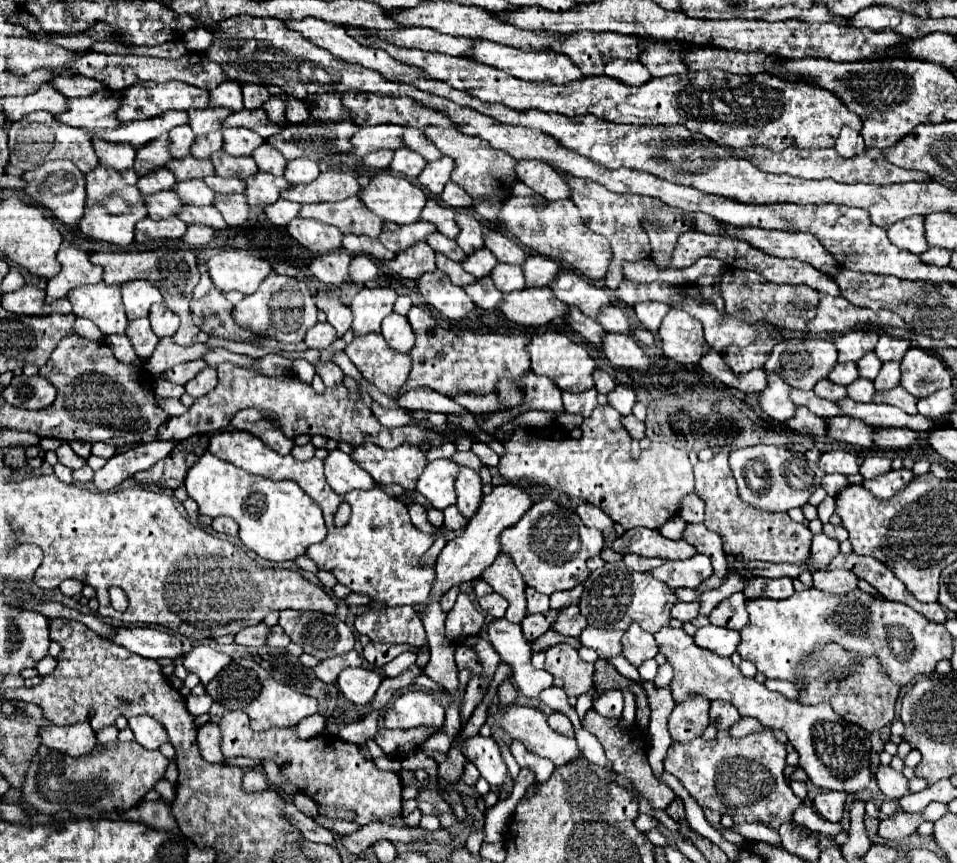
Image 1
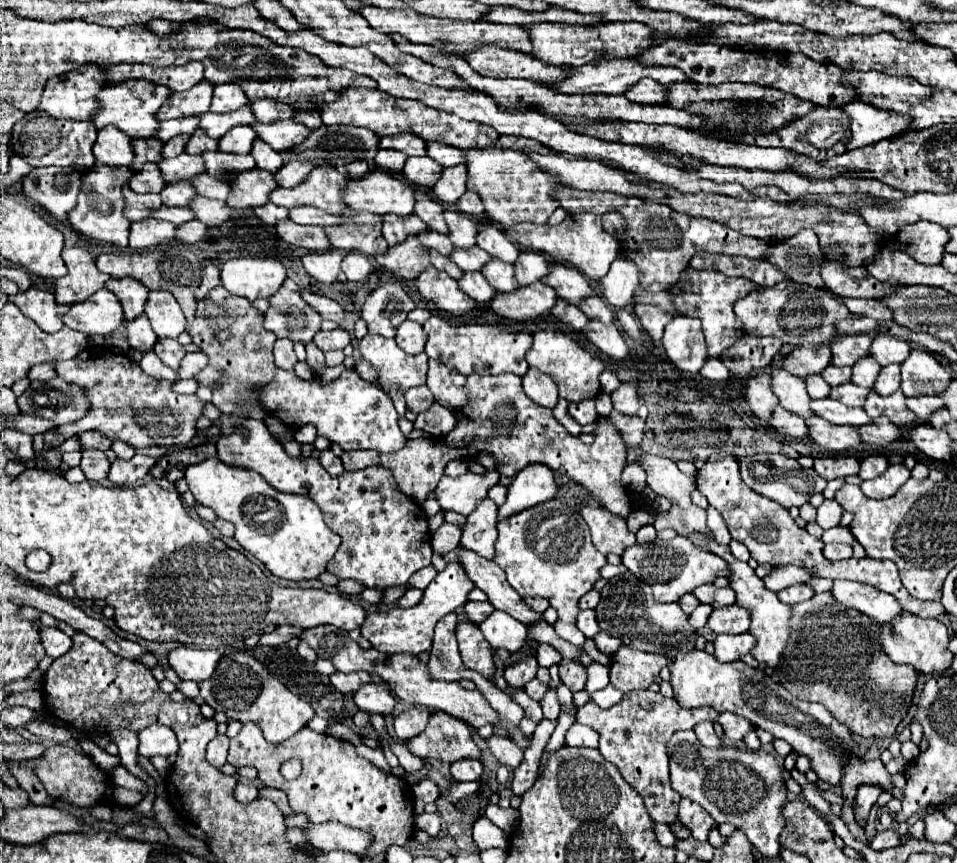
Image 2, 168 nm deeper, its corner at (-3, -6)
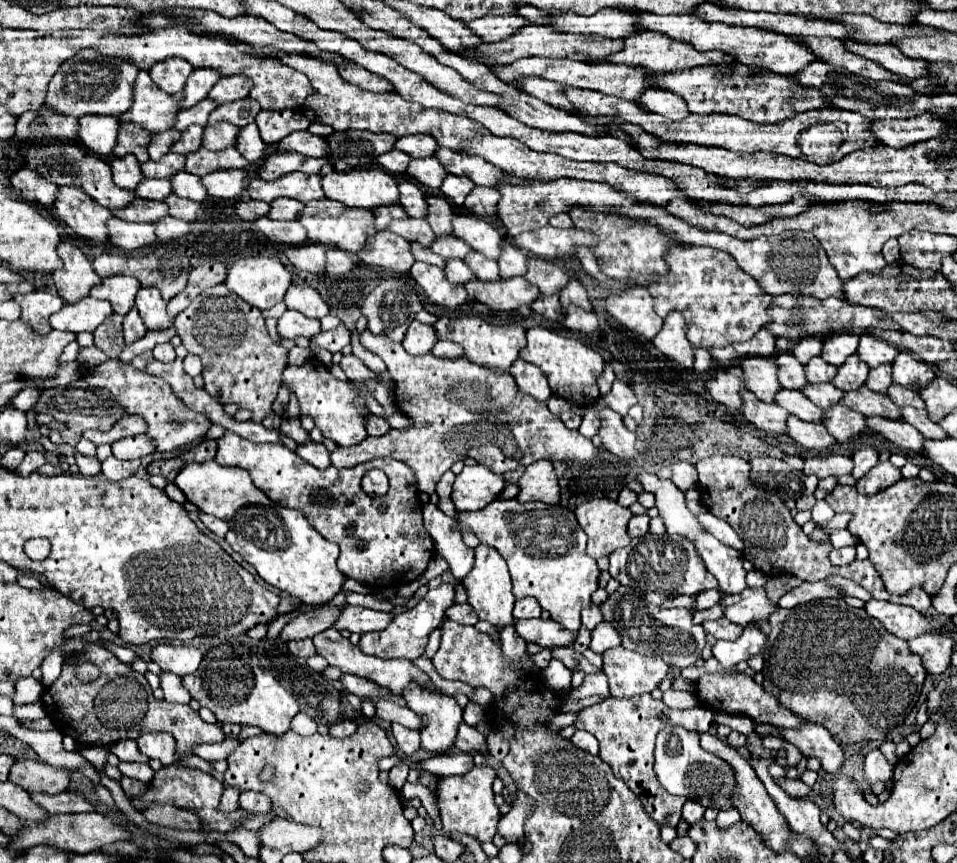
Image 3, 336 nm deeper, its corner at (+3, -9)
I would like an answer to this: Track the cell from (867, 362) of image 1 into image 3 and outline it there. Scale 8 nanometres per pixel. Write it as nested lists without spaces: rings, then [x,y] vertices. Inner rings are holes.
[[[851,355],[843,365],[837,367],[837,375],[831,379],[831,383],[841,391],[859,389],[865,383],[867,373],[869,373],[869,367],[863,361],[859,361],[857,355]]]

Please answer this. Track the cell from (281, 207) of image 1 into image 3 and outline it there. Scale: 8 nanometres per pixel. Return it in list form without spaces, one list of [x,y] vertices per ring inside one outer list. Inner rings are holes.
[[[241,199],[241,201],[235,203],[235,211],[241,219],[255,221],[255,219],[269,213],[269,205],[263,203],[263,201],[255,201],[255,199]]]

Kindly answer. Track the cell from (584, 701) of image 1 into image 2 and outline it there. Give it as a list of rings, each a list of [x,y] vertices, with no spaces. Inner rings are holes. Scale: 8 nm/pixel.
[[[593,662],[593,666],[587,668],[587,684],[585,684],[585,692],[591,696],[593,692],[605,688],[609,684],[609,668],[601,666],[597,662]]]

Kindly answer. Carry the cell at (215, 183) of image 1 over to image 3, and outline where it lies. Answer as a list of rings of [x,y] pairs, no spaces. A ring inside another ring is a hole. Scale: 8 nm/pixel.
[[[187,171],[175,173],[169,181],[171,181],[173,193],[177,197],[185,197],[185,199],[191,199],[191,201],[203,201],[207,197],[207,189],[203,189],[201,177],[195,177]]]

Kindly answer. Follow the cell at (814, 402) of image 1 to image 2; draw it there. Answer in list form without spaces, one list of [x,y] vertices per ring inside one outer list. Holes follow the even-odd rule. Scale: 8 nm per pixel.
[[[785,370],[777,372],[777,374],[771,374],[773,378],[773,390],[779,398],[779,404],[789,410],[789,412],[795,412],[803,418],[811,418],[815,416],[815,412],[809,408],[809,394],[807,394],[807,388],[805,388],[805,382],[799,380],[799,378],[793,378],[791,374],[785,374]]]

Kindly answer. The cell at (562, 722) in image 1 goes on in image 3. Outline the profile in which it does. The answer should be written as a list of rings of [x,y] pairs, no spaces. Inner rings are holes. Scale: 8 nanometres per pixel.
[[[577,731],[577,733],[571,737],[571,743],[573,743],[575,747],[579,747],[579,749],[589,751],[591,755],[597,755],[597,753],[599,753],[597,739],[595,739],[591,733],[587,733],[587,731]]]

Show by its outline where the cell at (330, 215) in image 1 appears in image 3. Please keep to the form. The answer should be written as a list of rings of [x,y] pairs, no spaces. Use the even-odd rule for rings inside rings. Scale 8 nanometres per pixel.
[[[275,199],[269,203],[271,205],[271,211],[269,211],[269,217],[271,219],[277,219],[277,221],[295,221],[297,215],[299,215],[299,209],[303,209],[303,205],[295,199]]]

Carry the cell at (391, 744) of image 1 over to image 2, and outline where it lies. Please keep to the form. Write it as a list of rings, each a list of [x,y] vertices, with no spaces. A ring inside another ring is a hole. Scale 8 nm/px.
[[[433,712],[427,728],[405,742],[407,750],[419,758],[457,762],[463,758],[483,760],[481,750],[471,738],[469,726],[445,712]]]

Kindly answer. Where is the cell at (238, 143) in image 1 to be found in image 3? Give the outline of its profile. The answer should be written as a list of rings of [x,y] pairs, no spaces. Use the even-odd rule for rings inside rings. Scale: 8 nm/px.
[[[215,123],[215,125],[207,125],[203,131],[203,147],[211,149],[211,151],[219,151],[225,147],[235,145],[235,137],[239,133],[239,127],[231,125],[231,123]]]

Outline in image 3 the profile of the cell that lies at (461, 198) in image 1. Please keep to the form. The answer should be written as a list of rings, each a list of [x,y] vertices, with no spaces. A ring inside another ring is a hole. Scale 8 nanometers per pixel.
[[[475,187],[465,201],[465,209],[475,215],[493,215],[499,203],[499,191],[487,187]]]

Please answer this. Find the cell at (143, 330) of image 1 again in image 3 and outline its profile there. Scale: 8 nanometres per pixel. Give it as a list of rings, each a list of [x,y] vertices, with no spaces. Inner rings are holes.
[[[135,307],[123,319],[123,333],[125,333],[125,343],[135,343],[141,337],[145,337],[145,333],[147,333],[147,327]]]

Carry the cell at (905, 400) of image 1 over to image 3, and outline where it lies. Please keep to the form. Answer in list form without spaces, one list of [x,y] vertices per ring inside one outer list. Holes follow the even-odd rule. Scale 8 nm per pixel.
[[[863,385],[855,391],[847,391],[843,395],[841,403],[849,409],[855,409],[861,415],[881,415],[881,417],[891,417],[891,409],[895,407],[887,395],[875,393],[875,391],[867,389],[867,385]]]

